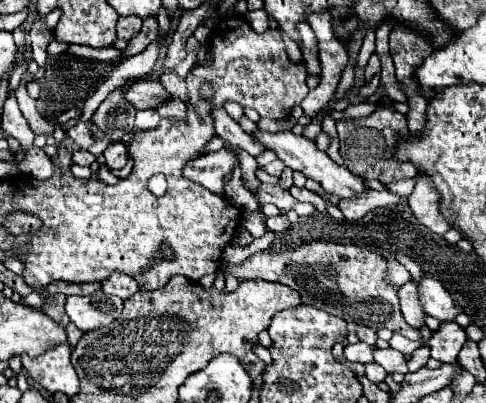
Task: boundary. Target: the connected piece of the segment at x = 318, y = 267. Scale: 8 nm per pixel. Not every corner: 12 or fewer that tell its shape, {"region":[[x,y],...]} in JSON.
{"region":[[309,242],[217,274],[269,280],[305,304],[419,342],[387,260]]}

